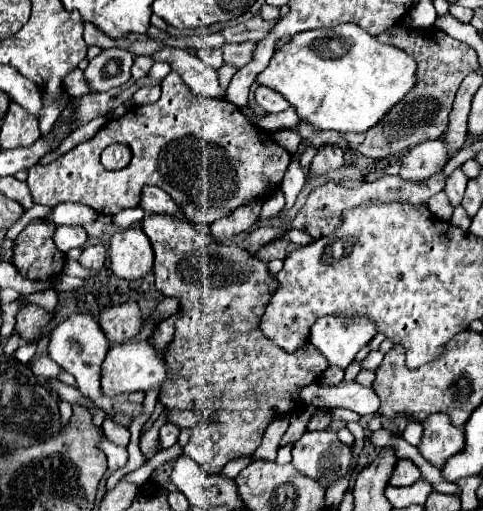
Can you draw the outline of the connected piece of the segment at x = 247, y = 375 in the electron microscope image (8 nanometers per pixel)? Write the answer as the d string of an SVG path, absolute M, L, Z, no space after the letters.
M158 213L158 215L144 215L144 219L142 219L142 229L146 231L148 239L152 241L154 255L156 255L156 265L154 265L156 289L158 289L162 295L166 295L166 297L176 297L176 299L180 299L182 311L184 311L184 315L176 321L176 333L174 333L174 339L172 339L172 343L170 343L170 347L168 347L168 353L166 353L166 359L168 359L168 363L170 363L170 371L174 373L174 379L168 381L168 383L162 387L162 391L160 391L160 401L162 401L164 407L168 407L168 409L202 409L202 411L208 413L208 415L216 415L216 419L212 421L212 425L210 425L210 421L202 421L200 425L194 427L194 433L192 433L192 437L190 437L190 443L184 447L184 453L186 453L188 457L192 457L194 461L198 461L204 469L210 469L210 473L212 473L212 471L220 471L230 459L240 457L240 455L252 455L254 449L260 445L262 433L266 431L268 423L270 423L276 415L294 413L294 411L302 409L302 403L300 403L300 399L298 399L298 389L300 389L302 385L308 385L310 381L318 381L320 375L322 375L322 371L324 371L328 365L326 365L326 359L324 359L318 351L316 351L316 355L308 355L308 353L312 353L312 349L308 349L308 347L306 347L306 349L300 349L298 353L286 353L284 349L276 347L270 339L266 339L264 333L258 329L258 321L260 321L260 317L262 317L262 313L264 313L264 309L266 309L266 305L268 305L268 301L270 301L270 293L274 293L274 285L276 285L276 277L272 277L272 275L268 273L268 265L266 265L266 263L254 259L252 253L248 253L246 249L240 249L240 247L236 247L236 245L212 243L212 239L210 239L206 233L198 233L192 223L186 223L184 219L178 219L178 217L174 217L174 215L164 215L164 213Z

